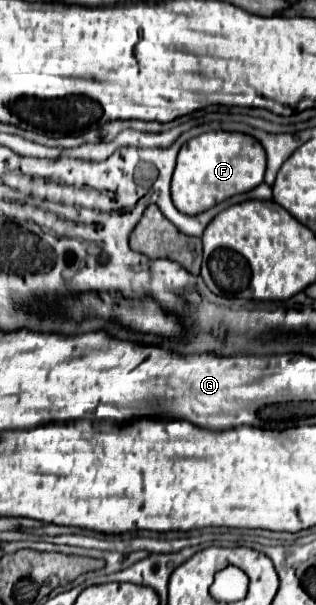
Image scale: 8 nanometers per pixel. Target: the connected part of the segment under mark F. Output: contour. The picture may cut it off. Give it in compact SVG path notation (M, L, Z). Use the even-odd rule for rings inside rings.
M208 131L182 145L172 177L172 201L178 211L196 215L236 193L258 187L264 171L266 151L258 139L238 131Z

